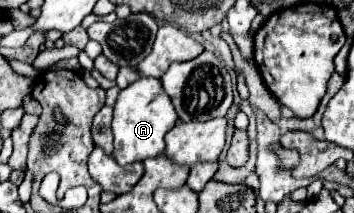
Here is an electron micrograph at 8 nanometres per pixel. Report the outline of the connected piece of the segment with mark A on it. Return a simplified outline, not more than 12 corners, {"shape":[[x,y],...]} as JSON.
{"shape":[[160,80],[120,90],[114,160],[120,166],[164,152],[178,116]]}

